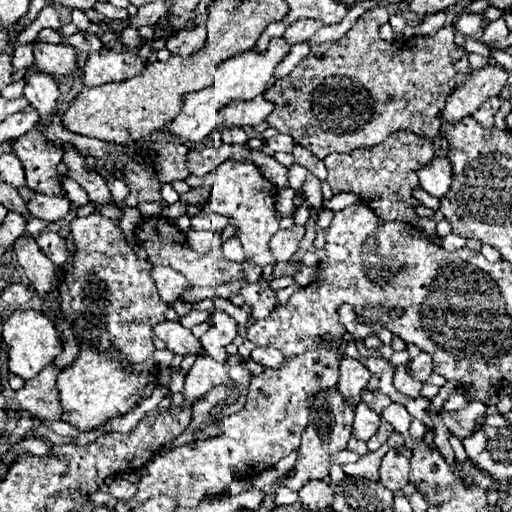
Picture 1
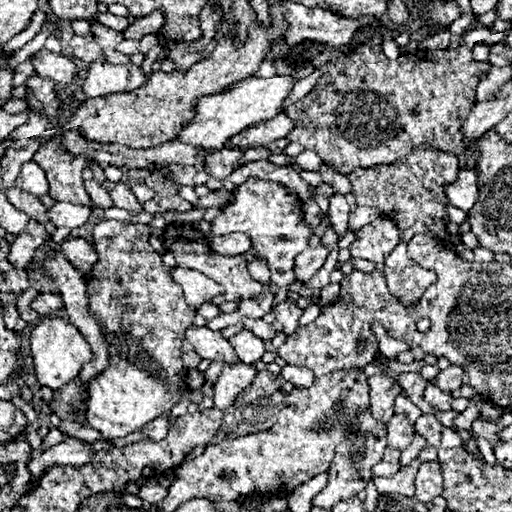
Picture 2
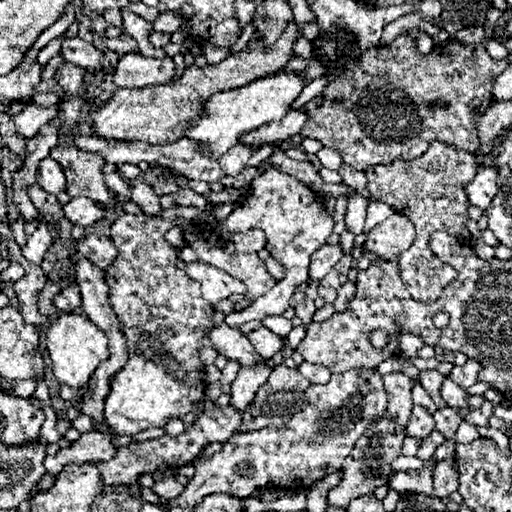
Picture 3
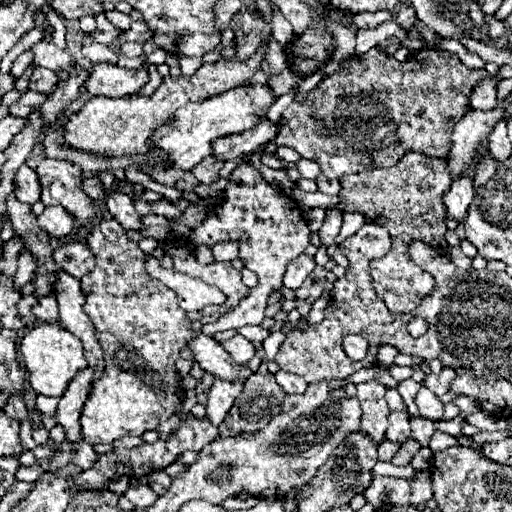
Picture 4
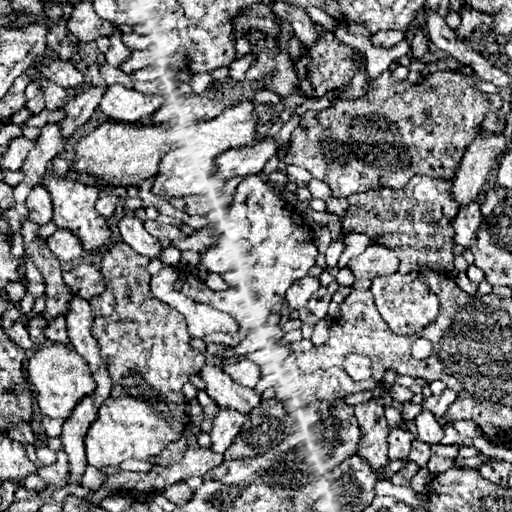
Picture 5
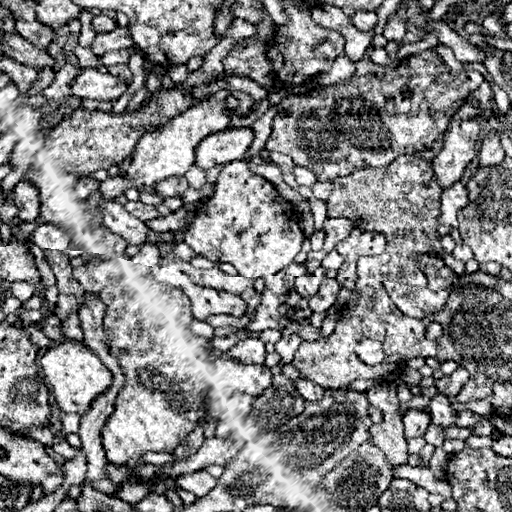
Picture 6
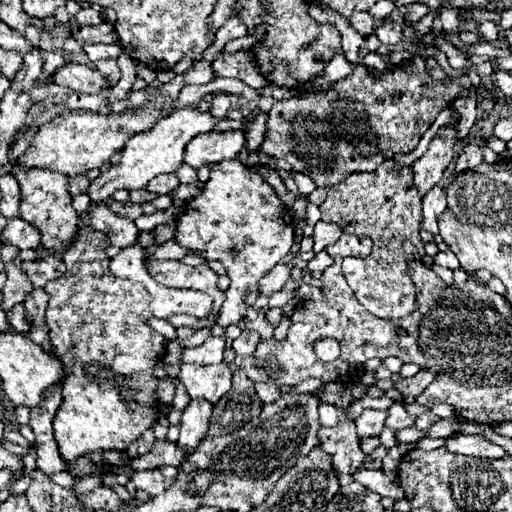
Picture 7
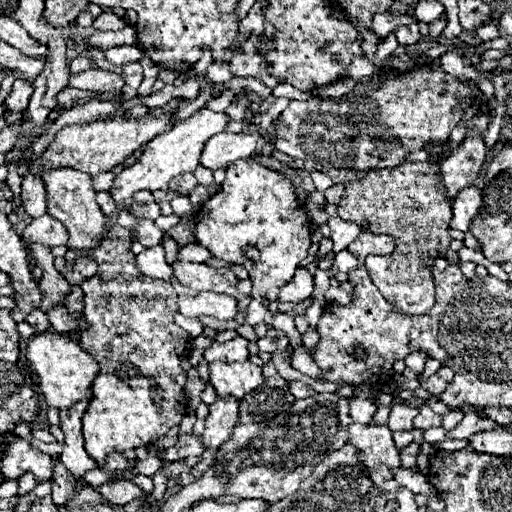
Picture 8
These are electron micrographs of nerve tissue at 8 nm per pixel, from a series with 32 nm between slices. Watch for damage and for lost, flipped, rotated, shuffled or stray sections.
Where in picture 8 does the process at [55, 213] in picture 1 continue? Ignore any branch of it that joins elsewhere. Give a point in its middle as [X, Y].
[46, 229]

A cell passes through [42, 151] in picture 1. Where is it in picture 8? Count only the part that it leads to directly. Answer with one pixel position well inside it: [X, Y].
[70, 196]

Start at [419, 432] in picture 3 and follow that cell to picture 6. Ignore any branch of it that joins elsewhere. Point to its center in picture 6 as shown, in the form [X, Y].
[416, 422]

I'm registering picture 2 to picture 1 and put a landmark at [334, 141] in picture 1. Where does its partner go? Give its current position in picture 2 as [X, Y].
[358, 155]

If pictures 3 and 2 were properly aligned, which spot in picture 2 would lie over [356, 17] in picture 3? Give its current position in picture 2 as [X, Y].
[323, 26]

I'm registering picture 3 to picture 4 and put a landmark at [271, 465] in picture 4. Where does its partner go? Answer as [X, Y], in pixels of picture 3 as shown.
[296, 458]

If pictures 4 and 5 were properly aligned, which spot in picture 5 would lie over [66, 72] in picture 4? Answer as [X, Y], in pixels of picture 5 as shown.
[81, 92]

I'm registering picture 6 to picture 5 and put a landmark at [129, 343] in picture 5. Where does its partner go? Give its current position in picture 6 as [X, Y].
[142, 333]

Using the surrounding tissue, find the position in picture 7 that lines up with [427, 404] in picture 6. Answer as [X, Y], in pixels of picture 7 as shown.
[384, 404]

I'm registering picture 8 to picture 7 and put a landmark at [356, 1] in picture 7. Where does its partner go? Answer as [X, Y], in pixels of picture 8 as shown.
[372, 2]

